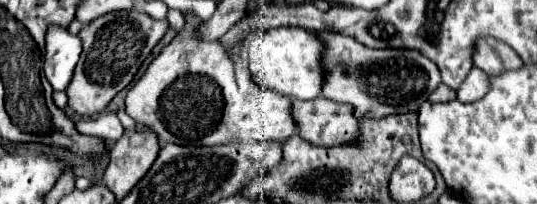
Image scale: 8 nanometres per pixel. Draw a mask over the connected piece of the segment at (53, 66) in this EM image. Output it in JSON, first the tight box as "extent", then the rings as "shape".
{"extent":[45,28,81,90],"shape":[[[49,28],[47,32],[47,54],[45,54],[45,76],[55,90],[67,90],[73,70],[79,62],[81,38],[69,34],[63,28]]]}

